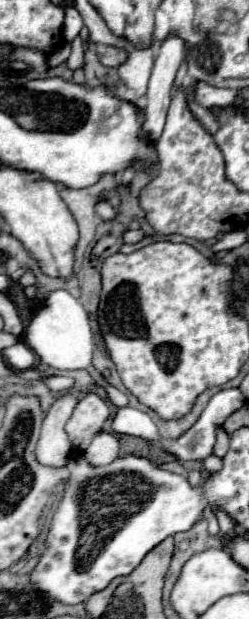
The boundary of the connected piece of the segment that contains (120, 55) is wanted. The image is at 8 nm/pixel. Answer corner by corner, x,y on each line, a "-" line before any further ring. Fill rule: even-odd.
104,45
104,49
108,53
98,53
98,59
104,67
120,67
122,63
126,63
128,59
128,53
120,47
112,47
112,45

